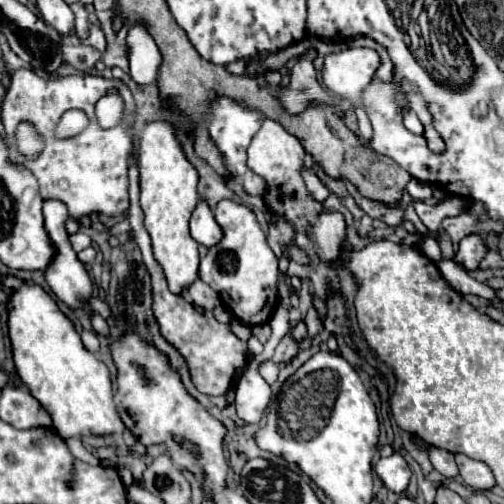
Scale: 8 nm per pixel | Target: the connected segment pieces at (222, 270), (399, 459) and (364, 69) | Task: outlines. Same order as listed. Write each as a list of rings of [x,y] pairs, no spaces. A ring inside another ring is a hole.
[[[222,199],[214,209],[214,217],[224,231],[224,239],[208,249],[208,255],[200,261],[198,275],[220,295],[222,305],[244,325],[252,327],[266,323],[278,307],[278,257],[268,247],[266,235],[248,207]]]
[[[394,451],[390,457],[378,459],[374,471],[382,479],[384,487],[388,487],[394,493],[404,493],[408,483],[410,483],[408,463],[404,461],[404,457],[398,451]]]
[[[370,47],[344,49],[340,53],[326,55],[322,79],[332,93],[348,99],[352,105],[358,105],[362,89],[370,85],[380,63],[382,59],[376,49]]]

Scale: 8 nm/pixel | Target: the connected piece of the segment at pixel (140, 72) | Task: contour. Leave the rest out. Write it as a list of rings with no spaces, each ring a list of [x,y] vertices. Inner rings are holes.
[[[140,21],[130,23],[126,35],[126,47],[128,47],[126,57],[130,63],[130,77],[140,85],[156,81],[162,65],[162,55],[156,41]]]

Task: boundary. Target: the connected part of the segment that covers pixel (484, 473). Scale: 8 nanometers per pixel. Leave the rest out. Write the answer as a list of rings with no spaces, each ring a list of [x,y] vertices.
[[[456,455],[456,465],[460,469],[460,477],[464,479],[464,483],[474,491],[488,491],[496,485],[494,475],[486,463],[470,459],[466,455]]]

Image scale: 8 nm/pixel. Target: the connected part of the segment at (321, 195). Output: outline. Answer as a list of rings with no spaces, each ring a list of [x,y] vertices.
[[[302,171],[302,175],[304,175],[304,181],[306,181],[306,187],[308,187],[308,191],[310,191],[310,195],[314,197],[314,201],[318,201],[318,203],[324,203],[326,199],[328,199],[328,189],[318,181],[318,177],[314,175],[314,173],[310,173],[310,171]]]

